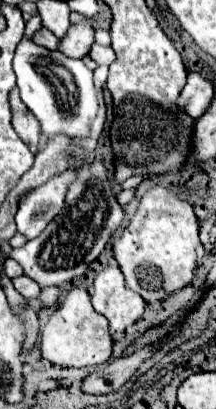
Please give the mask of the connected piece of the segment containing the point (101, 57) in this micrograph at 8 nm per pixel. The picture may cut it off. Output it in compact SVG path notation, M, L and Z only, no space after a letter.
M94 44L92 50L90 50L90 58L92 58L96 64L100 64L100 66L110 66L110 64L114 62L114 50Z

